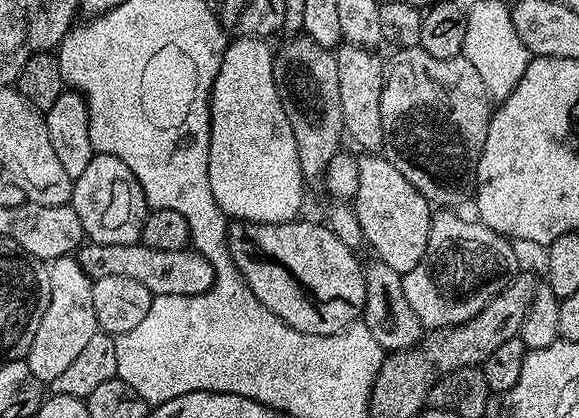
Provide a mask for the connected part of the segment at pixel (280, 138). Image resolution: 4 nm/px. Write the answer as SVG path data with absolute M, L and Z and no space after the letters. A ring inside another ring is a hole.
M241 37L228 44L221 59L219 74L211 88L211 142L207 174L213 199L217 199L217 207L221 207L228 218L257 224L284 224L300 216L305 180L293 127L285 115L279 86L275 84L275 55L272 46L267 44L261 37Z

